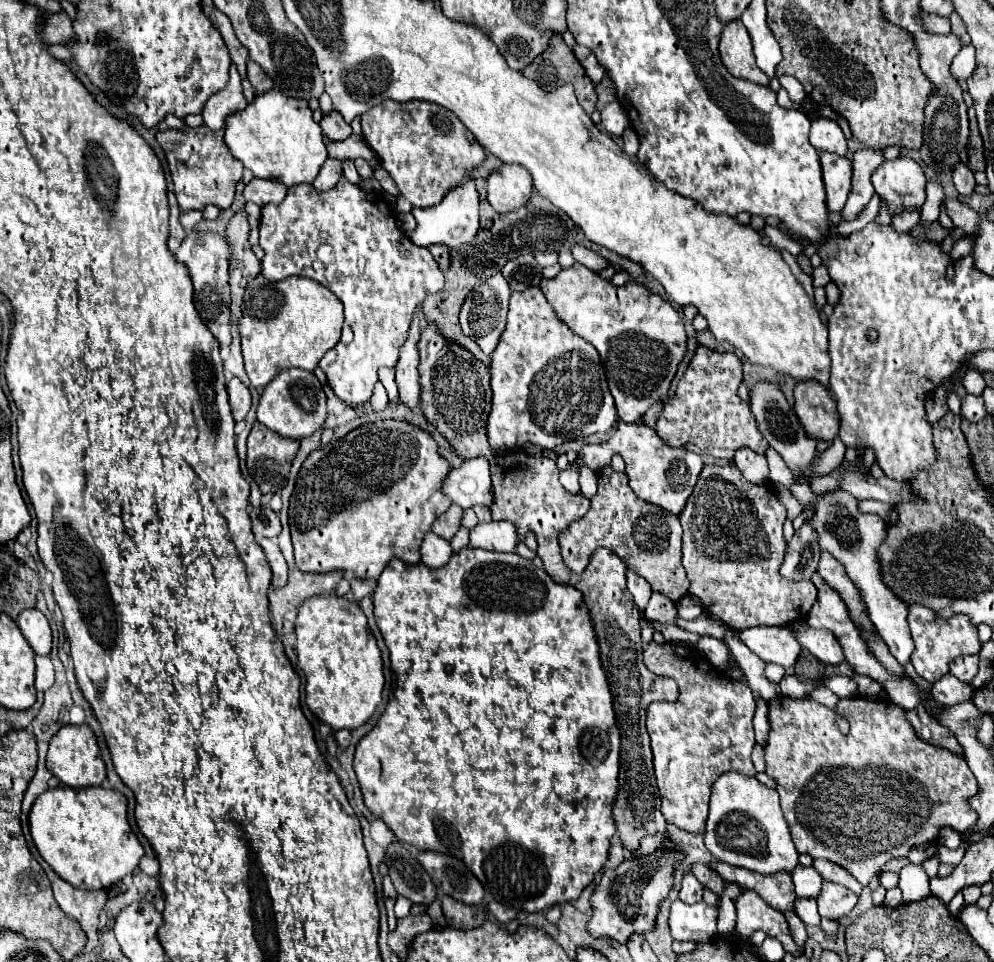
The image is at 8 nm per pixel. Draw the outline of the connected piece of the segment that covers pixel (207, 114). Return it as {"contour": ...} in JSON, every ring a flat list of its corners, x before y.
{"contour":[[231,63,228,88,224,88,224,92,216,92,214,96,210,96,204,104,204,110,202,110,204,126,210,130,222,130,224,116,228,116,228,112,236,112,236,110,244,108,244,104,246,104,246,100,242,96,240,74,238,74,236,65]]}

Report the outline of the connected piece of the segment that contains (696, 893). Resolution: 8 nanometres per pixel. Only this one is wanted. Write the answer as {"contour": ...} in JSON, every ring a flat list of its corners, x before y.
{"contour":[[686,872,682,876,682,890,680,890,680,900,694,904,698,900,702,900,702,884,696,880,696,876,692,872]]}

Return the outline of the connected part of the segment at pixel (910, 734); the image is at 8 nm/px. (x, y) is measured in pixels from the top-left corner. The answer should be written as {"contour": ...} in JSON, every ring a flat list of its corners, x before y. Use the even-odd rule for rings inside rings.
{"contour":[[778,696,768,704,770,736,764,746,766,774,776,784,798,854,834,862,850,872,862,886,868,886,872,876,880,872,888,860,908,856,912,848,936,842,944,826,970,832,978,824,978,814,970,808,970,798,978,794,978,782,966,758,936,744,922,742,908,724,904,710,896,708,890,700,876,702,856,696,838,700,834,710,812,698,792,700],[838,718,850,724,848,734,838,730]]}

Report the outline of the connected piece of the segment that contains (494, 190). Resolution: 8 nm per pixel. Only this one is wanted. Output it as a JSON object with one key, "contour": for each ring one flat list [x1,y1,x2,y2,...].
{"contour":[[502,164,488,178,488,202,500,214,522,208,532,198,532,176,516,164]]}

